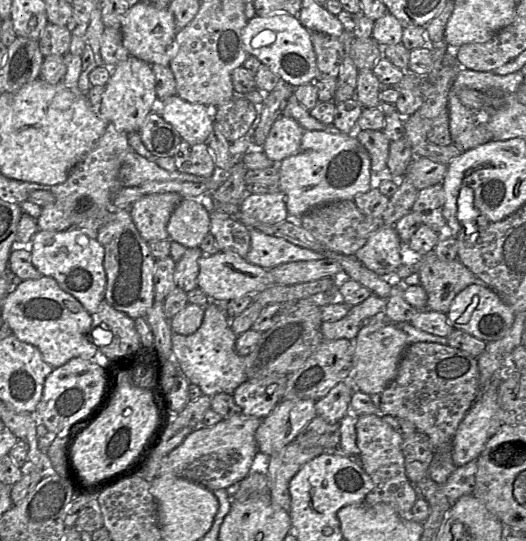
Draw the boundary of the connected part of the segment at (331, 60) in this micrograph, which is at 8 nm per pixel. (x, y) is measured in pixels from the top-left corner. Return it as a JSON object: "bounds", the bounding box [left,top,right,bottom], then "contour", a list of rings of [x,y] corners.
{"bounds":[310,32,344,80],"contour":[[[310,32],[316,55],[315,80],[336,78],[344,59],[344,50],[338,37]]]}

